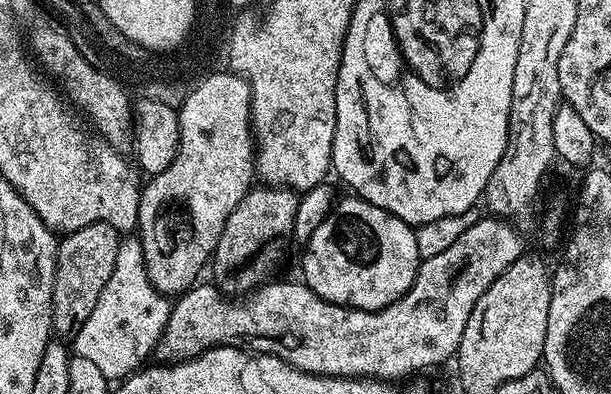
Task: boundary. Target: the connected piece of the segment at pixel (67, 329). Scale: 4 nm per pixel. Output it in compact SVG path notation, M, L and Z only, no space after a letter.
M91 223L77 231L69 231L59 240L56 249L56 276L54 277L54 293L52 294L52 330L60 337L75 337L78 329L86 325L86 317L98 302L98 296L106 281L110 281L110 273L114 273L114 261L118 261L121 232L114 230L108 223Z

